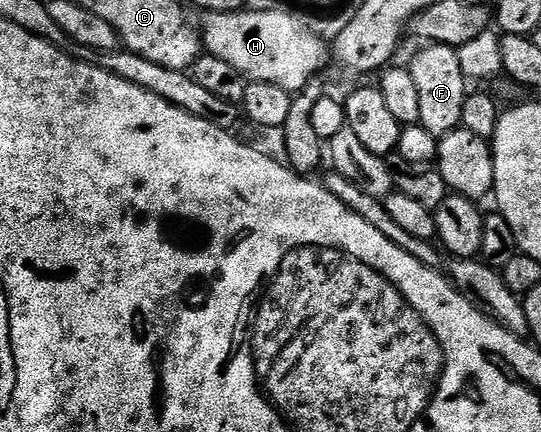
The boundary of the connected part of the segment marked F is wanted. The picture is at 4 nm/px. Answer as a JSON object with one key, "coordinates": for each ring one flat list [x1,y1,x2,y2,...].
{"coordinates":[[444,43,423,45,419,52,409,60,413,81,419,90,421,117,418,126,429,129,436,137,453,133,463,126,462,114,469,94,469,80,463,75,459,52]]}

